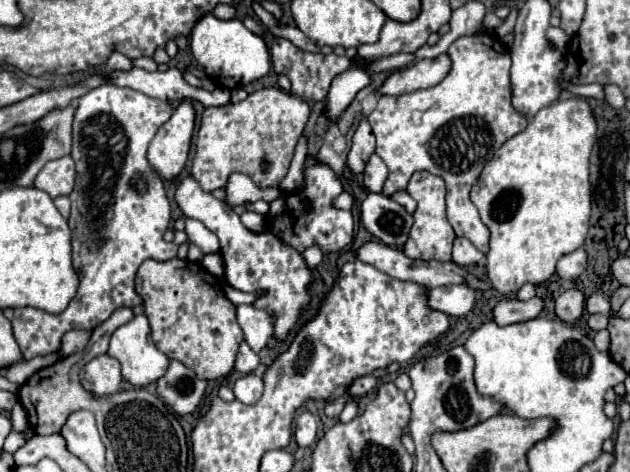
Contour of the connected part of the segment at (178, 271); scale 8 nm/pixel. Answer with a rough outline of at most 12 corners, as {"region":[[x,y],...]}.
{"region":[[146,259],[152,341],[200,379],[234,369],[236,307],[200,263]]}

